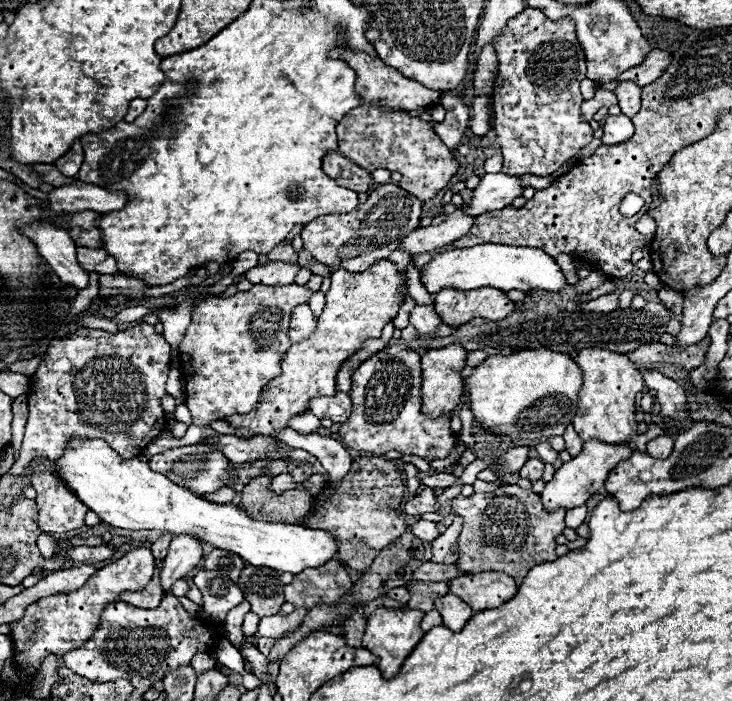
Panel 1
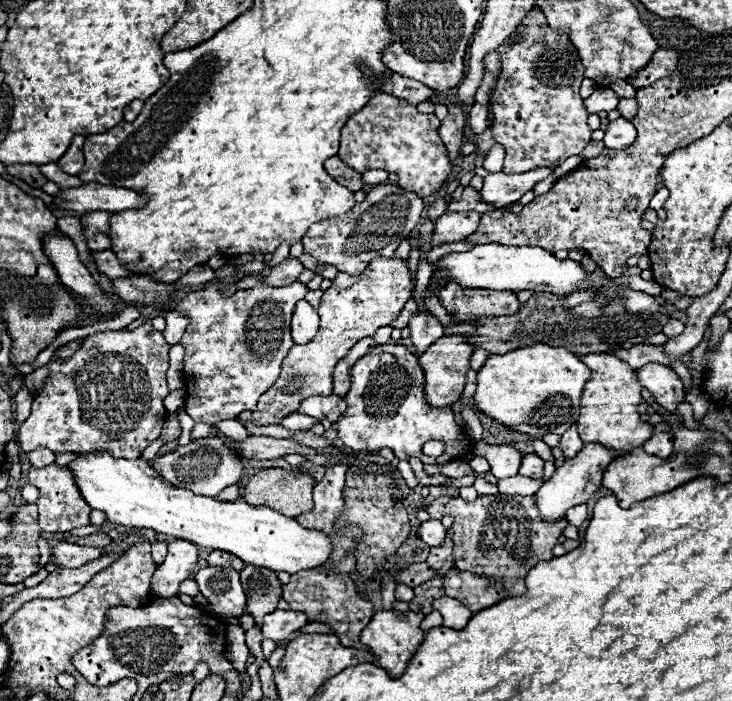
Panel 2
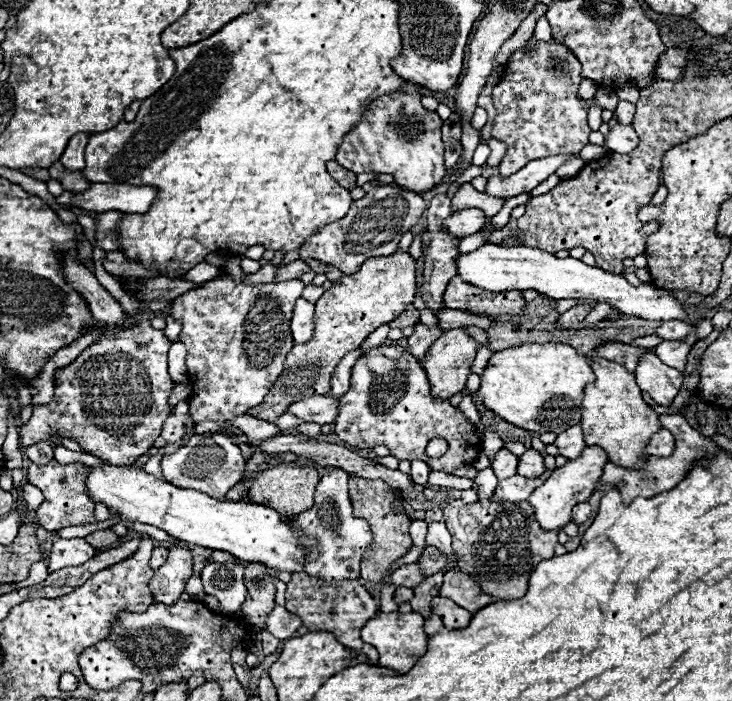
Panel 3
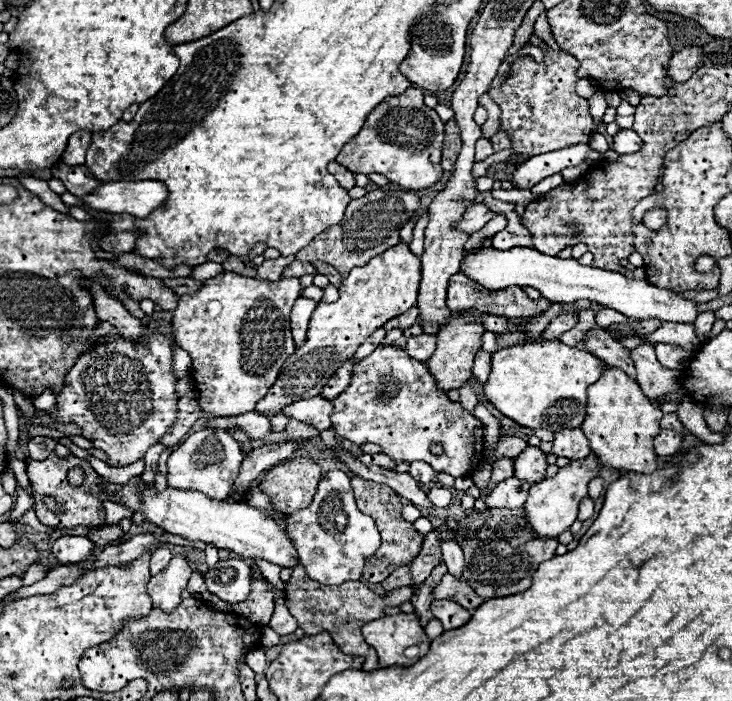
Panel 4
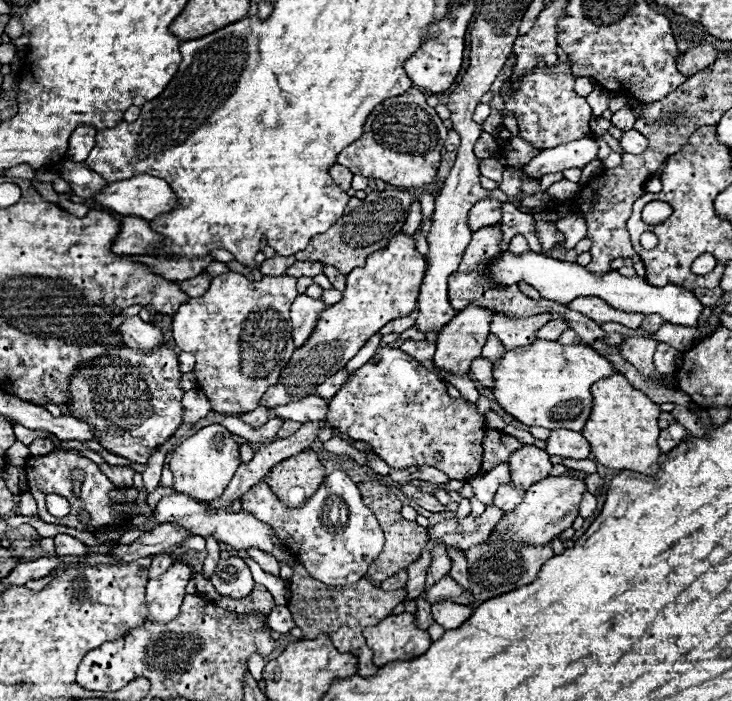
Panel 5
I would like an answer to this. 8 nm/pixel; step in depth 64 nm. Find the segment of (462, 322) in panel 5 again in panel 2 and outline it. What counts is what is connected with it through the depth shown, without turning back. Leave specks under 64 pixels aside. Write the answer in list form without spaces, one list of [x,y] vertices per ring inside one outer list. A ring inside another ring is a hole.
[[[452,334],[452,336],[442,336],[438,338],[424,354],[420,354],[420,366],[426,374],[426,398],[428,404],[434,408],[440,406],[452,406],[464,390],[466,384],[466,372],[470,370],[470,356],[474,352],[474,346],[464,342],[464,338],[460,334]]]

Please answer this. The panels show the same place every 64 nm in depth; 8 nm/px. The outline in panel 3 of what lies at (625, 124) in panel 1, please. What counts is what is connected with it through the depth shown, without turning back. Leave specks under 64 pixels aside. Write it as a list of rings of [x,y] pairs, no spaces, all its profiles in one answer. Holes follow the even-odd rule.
[[[616,124],[610,134],[606,136],[606,150],[618,152],[618,154],[628,154],[638,146],[638,136],[632,126],[622,126]]]

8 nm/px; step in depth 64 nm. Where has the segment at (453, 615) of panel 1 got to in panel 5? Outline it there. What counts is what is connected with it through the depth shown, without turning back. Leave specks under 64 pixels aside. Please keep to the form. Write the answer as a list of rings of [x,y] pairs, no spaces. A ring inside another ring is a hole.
[[[448,600],[432,604],[434,620],[444,630],[454,630],[454,628],[462,626],[472,612],[474,612],[472,606],[464,606],[464,604],[456,604],[456,602],[448,602]]]

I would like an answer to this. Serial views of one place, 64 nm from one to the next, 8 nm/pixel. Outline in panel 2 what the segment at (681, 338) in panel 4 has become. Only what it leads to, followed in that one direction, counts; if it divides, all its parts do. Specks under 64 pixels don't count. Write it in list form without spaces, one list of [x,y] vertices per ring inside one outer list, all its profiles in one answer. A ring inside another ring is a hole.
[[[670,318],[668,324],[662,328],[662,334],[664,334],[666,338],[676,338],[676,336],[680,336],[682,332],[684,332],[684,322],[674,320],[674,318]]]

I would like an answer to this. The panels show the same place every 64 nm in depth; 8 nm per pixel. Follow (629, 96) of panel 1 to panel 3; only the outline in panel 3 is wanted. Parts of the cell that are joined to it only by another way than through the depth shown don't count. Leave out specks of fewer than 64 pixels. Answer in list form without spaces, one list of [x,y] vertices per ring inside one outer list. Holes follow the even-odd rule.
[[[620,100],[618,102],[618,108],[616,108],[616,120],[620,124],[630,124],[632,118],[634,118],[634,112],[636,112],[636,106],[632,102],[626,102],[626,100]]]

